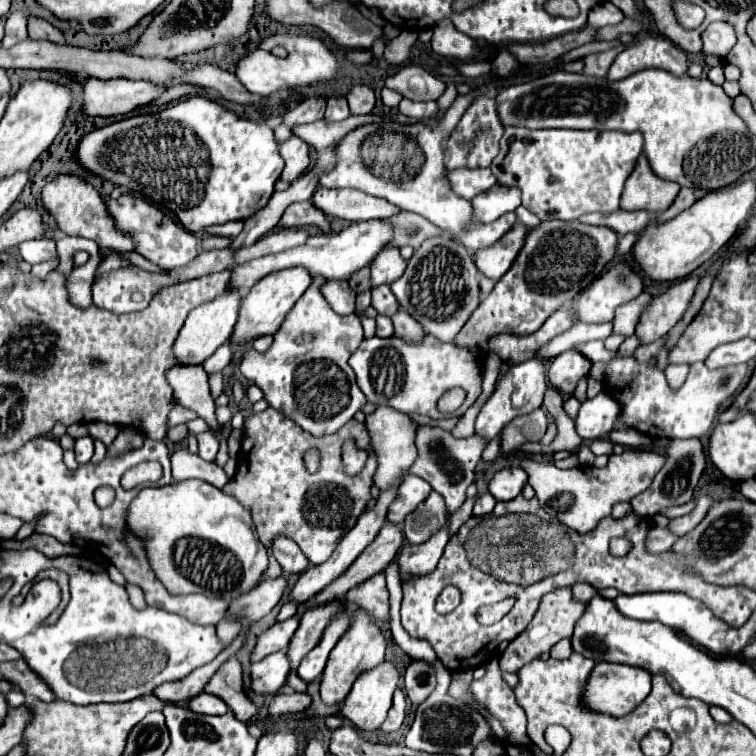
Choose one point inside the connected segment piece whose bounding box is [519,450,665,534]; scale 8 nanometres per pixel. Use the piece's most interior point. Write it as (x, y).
(579, 497)

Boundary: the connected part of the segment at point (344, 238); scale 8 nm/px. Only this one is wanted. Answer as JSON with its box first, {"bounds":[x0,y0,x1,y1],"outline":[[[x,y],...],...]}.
{"bounds":[229,220,393,290],"outline":[[[387,220],[355,222],[349,228],[341,230],[339,234],[333,234],[333,236],[317,234],[317,236],[311,236],[305,246],[297,246],[297,248],[285,250],[279,254],[271,254],[271,256],[263,256],[263,258],[245,262],[241,266],[233,266],[233,276],[231,276],[229,288],[237,286],[237,290],[249,290],[257,280],[261,280],[269,272],[283,270],[289,266],[305,266],[311,272],[311,276],[325,276],[331,280],[349,282],[351,274],[369,266],[375,260],[375,256],[379,254],[379,250],[383,250],[383,246],[387,246],[391,242],[391,238],[393,238],[393,226]]]}

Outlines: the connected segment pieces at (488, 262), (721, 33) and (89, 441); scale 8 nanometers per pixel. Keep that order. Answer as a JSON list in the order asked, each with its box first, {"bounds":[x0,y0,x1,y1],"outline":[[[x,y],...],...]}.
[{"bounds":[473,222,529,280],"outline":[[[517,222],[497,244],[475,252],[473,258],[475,258],[479,272],[489,276],[491,280],[499,280],[519,256],[519,250],[523,248],[527,234],[529,234],[529,228]]]},{"bounds":[701,22,735,58],"outline":[[[713,22],[707,26],[707,30],[701,34],[703,40],[703,54],[705,56],[719,56],[725,58],[727,52],[735,46],[735,30],[725,22]]]},{"bounds":[75,436,93,464],"outline":[[[85,436],[85,438],[77,438],[75,440],[75,460],[79,464],[89,462],[93,456],[93,438]]]}]

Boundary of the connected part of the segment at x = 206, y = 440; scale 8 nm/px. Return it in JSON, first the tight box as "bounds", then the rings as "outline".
{"bounds":[197,432,219,462],"outline":[[[205,432],[205,434],[197,434],[197,440],[199,440],[199,456],[207,462],[213,462],[215,460],[215,454],[219,450],[219,442],[213,438],[211,432]]]}

